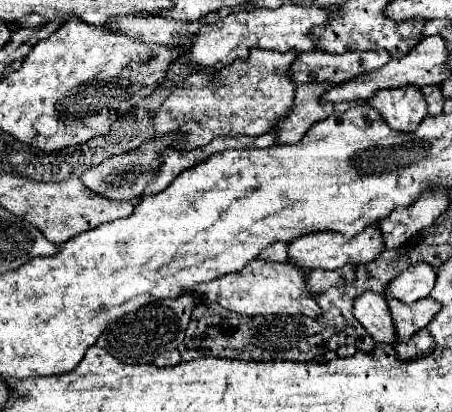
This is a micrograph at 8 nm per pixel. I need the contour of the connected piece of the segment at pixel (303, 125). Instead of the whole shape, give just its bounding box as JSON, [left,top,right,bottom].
[274,82,334,144]

